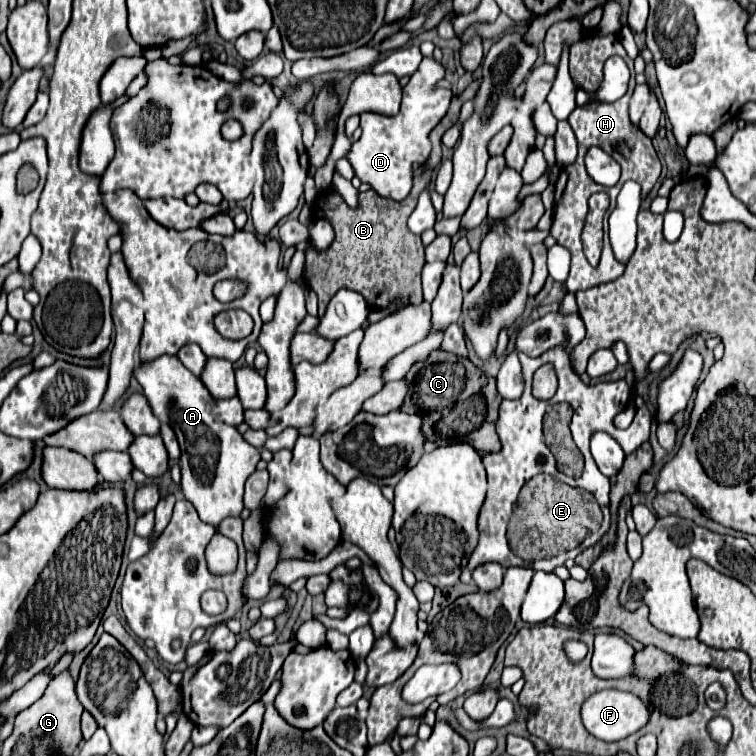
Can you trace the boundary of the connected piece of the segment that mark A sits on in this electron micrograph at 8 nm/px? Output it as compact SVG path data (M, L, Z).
M177 356L141 362L133 374L143 388L153 414L177 434L181 446L179 464L183 496L197 508L201 520L207 524L217 526L223 518L239 516L243 510L243 486L261 460L259 450L247 444L237 428L219 420L213 396Z

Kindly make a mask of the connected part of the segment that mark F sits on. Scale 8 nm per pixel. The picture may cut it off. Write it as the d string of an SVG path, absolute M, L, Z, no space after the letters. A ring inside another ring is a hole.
M601 690L591 694L583 706L581 706L581 720L583 726L587 728L589 734L593 734L599 740L605 742L617 742L621 738L627 738L629 734L637 732L639 728L643 728L649 720L649 704L645 704L643 700L639 700L637 696L629 694L629 692L621 692L621 690Z

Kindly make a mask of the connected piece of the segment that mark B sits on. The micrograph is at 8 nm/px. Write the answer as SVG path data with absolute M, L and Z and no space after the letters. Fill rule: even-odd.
M461 94L453 96L447 114L441 118L435 130L431 130L431 142L433 142L431 156L423 164L425 168L423 174L419 174L413 180L413 190L403 202L383 198L373 190L369 190L369 192L359 192L357 208L349 208L339 192L323 190L317 194L315 204L311 208L313 218L329 220L335 230L333 246L329 246L327 250L317 250L313 244L305 248L303 280L319 296L319 316L325 314L329 294L335 294L342 288L361 292L367 304L375 310L387 310L393 300L399 300L399 308L411 304L417 306L423 300L421 294L421 268L425 264L423 244L421 238L407 228L407 218L415 210L419 194L427 190L431 184L431 172L441 162L441 136L447 130L447 126L453 126L457 122L461 104L463 104L463 96Z

